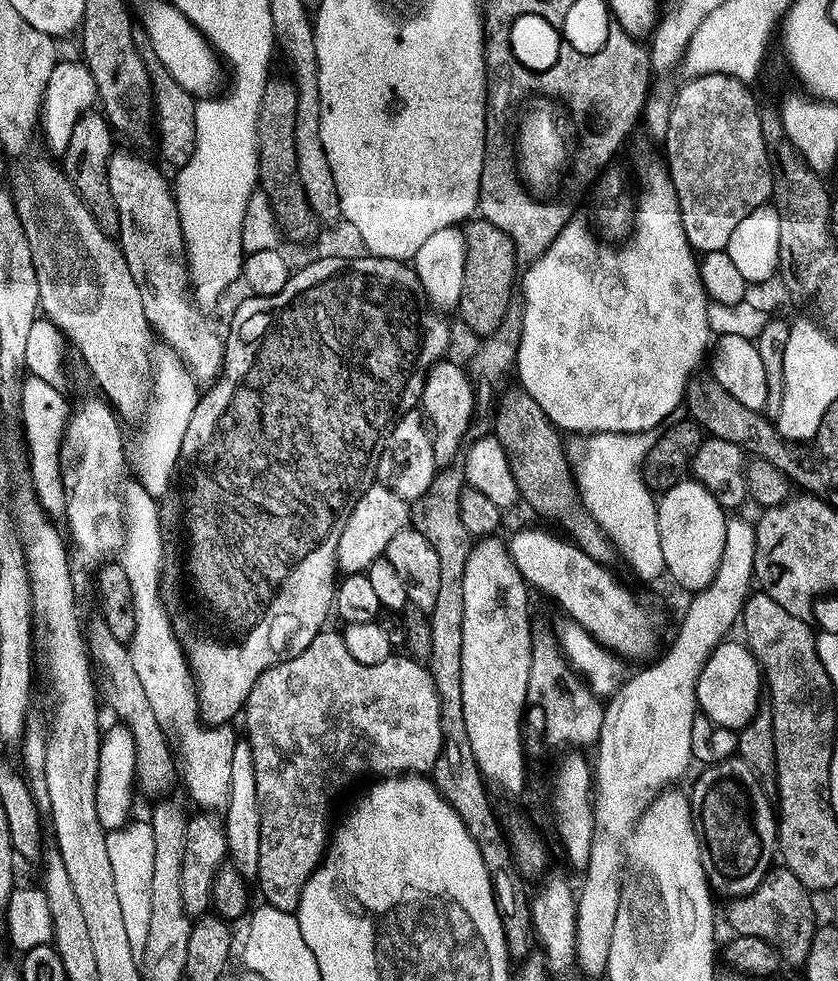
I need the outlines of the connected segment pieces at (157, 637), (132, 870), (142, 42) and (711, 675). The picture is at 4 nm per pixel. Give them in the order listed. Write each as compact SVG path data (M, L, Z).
M132 482L131 485L125 487L125 490L122 494L122 500L124 503L124 516L126 519L126 523L124 526L124 544L121 548L121 551L118 556L118 562L122 566L123 570L126 573L126 578L129 579L130 583L130 590L132 601L135 604L135 632L134 638L129 643L129 652L131 654L131 661L134 665L134 670L137 671L138 679L141 680L141 685L145 689L146 699L149 701L149 705L151 709L153 709L154 718L157 719L158 724L162 726L165 735L171 736L174 741L174 746L180 761L180 776L182 782L184 780L186 784L186 788L188 790L189 796L200 806L204 807L201 809L204 810L216 810L212 808L217 808L217 810L223 809L227 803L228 799L230 798L230 760L234 758L234 746L236 745L238 736L237 733L234 734L231 732L231 727L228 726L207 726L203 724L203 721L200 719L200 703L197 701L197 688L195 677L191 672L191 668L188 665L188 660L184 655L184 651L182 649L182 645L177 638L172 622L170 620L169 615L167 614L164 604L162 602L161 596L161 580L162 580L162 569L163 564L166 559L166 552L165 552L165 544L162 540L161 532L160 532L160 524L159 524L159 503L157 499L154 499L146 490L144 490L143 486L140 483Z
M131 821L122 828L113 828L106 834L106 850L111 869L116 876L116 893L122 906L122 918L126 922L123 939L128 939L127 949L137 956L143 955L148 946L150 922L150 894L154 874L154 846L156 835L151 821Z
M142 30L135 33L136 48L149 72L153 88L153 118L155 120L155 143L160 144L160 156L168 164L184 165L196 149L196 106L193 93L187 92L166 70L166 66L154 54L154 46Z
M723 642L717 646L705 662L697 682L699 711L715 725L733 730L745 728L761 711L762 665L743 643L740 644Z

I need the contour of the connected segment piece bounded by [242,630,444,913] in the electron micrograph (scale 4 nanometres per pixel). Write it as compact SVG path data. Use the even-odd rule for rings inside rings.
M325 630L314 638L314 642L310 642L310 646L306 646L306 650L302 650L302 654L297 656L289 656L288 659L283 660L280 664L275 664L273 668L267 668L259 678L254 682L254 686L250 690L248 695L248 701L244 703L242 709L242 721L244 720L244 728L248 733L246 733L246 739L250 750L252 751L252 757L254 758L254 782L258 786L258 806L260 807L260 841L258 842L258 870L254 877L255 883L260 883L260 892L264 895L263 903L269 908L277 908L283 912L295 913L300 907L300 891L303 890L306 881L312 877L312 873L316 871L316 866L320 862L323 852L326 848L326 841L330 836L330 824L328 828L328 811L332 808L332 799L343 790L344 787L351 784L352 780L356 780L359 776L372 775L372 778L380 778L385 774L412 774L412 773L427 773L429 770L427 768L432 768L442 756L442 747L444 745L444 735L442 734L442 724L440 722L440 703L438 702L438 694L436 693L436 687L432 682L432 676L428 672L427 667L421 661L413 660L404 654L392 654L388 659L382 661L378 665L362 665L360 662L356 662L354 658L351 657L350 651L344 644L343 635L339 631L331 632L331 630ZM420 700L428 700L428 708L424 704L420 704Z

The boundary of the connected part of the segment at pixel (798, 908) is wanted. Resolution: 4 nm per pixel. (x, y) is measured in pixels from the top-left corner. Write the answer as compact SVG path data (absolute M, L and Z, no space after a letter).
M783 866L773 867L751 894L731 901L732 909L728 912L728 920L732 923L733 933L756 936L771 944L779 952L785 965L803 965L818 927L816 916L812 913L812 900L808 896L811 896L809 889L804 888L802 882L798 882L790 869Z

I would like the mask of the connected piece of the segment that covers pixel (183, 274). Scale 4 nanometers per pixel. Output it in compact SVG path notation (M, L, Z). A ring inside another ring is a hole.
M113 151L108 161L110 194L114 194L120 219L120 249L124 251L126 262L137 281L143 282L146 288L148 283L146 300L150 305L151 319L155 321L155 331L156 328L160 331L161 338L177 352L173 353L201 385L211 385L219 377L224 362L224 345L221 337L216 337L200 317L201 309L192 308L190 277L185 261L181 259L184 239L176 197L169 181L168 184L164 181L163 174L150 161L135 156L135 151L125 151Z

